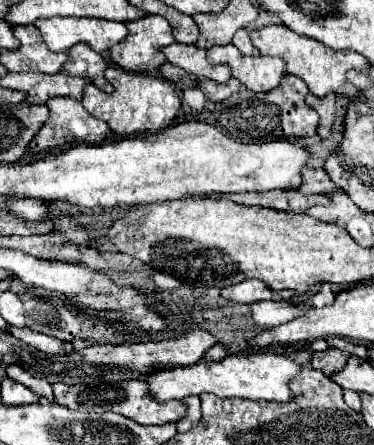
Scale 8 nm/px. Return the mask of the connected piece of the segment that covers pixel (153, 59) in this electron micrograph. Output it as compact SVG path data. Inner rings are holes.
M146 16L144 20L128 22L126 26L128 26L128 40L124 40L124 44L116 44L116 48L110 50L110 60L128 72L156 74L158 68L166 62L162 48L174 42L172 26L168 24L168 20L164 20L164 16Z

